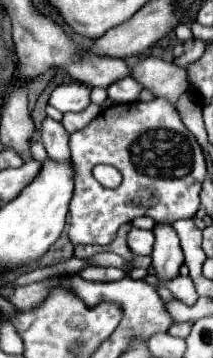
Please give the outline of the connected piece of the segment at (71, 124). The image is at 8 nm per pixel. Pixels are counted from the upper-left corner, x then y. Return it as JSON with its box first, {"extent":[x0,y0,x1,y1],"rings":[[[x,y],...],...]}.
{"extent":[63,103,101,133],"rings":[[[91,103],[85,111],[81,113],[65,113],[63,115],[63,127],[69,131],[69,133],[75,133],[75,131],[81,131],[87,127],[87,123],[91,123],[97,115],[101,113],[101,105],[95,105]]]}

